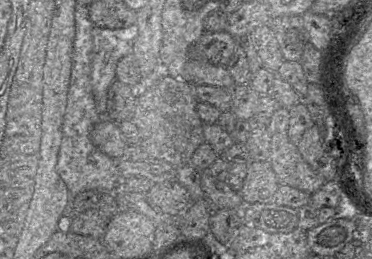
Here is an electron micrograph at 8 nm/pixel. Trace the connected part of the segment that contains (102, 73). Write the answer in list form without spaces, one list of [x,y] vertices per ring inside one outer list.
[[[133,24],[127,28],[108,29],[93,25],[90,83],[97,111],[107,116],[107,97],[116,80],[118,61],[132,54],[138,28]]]

